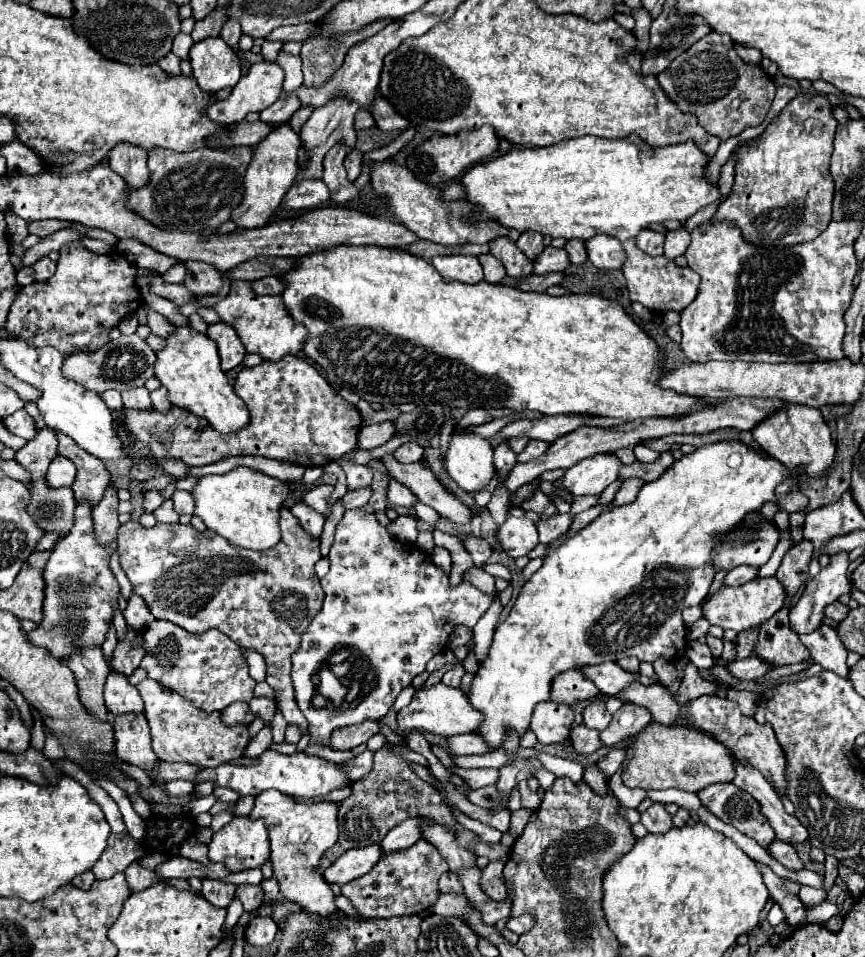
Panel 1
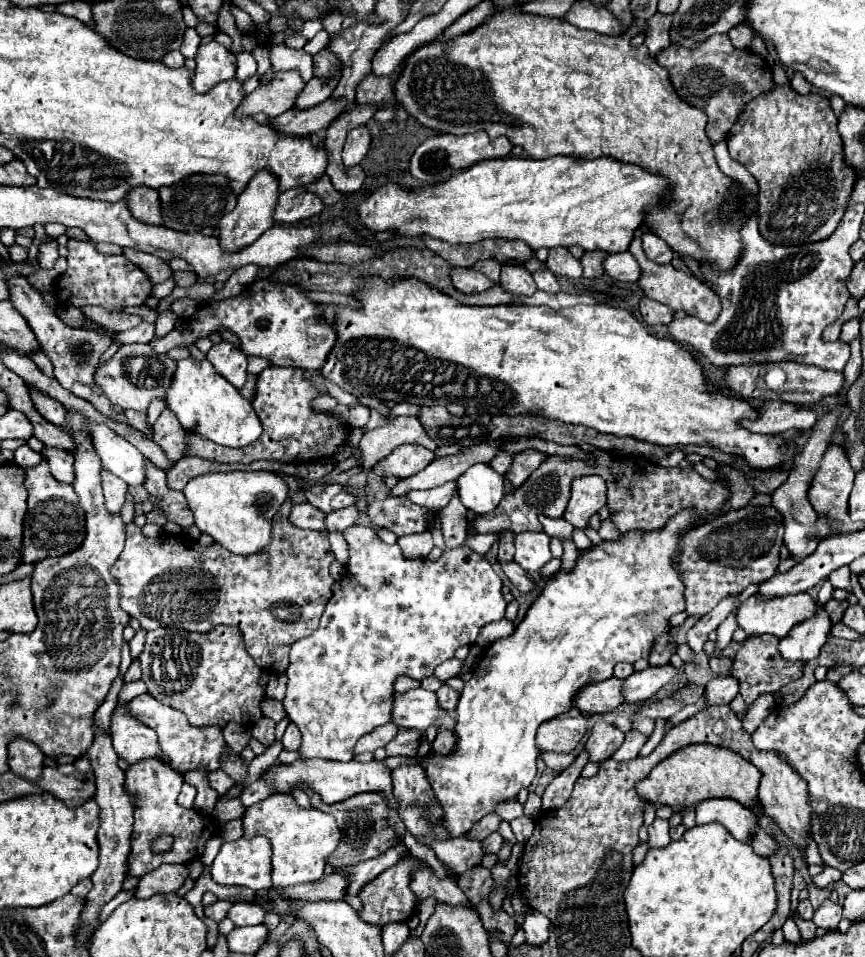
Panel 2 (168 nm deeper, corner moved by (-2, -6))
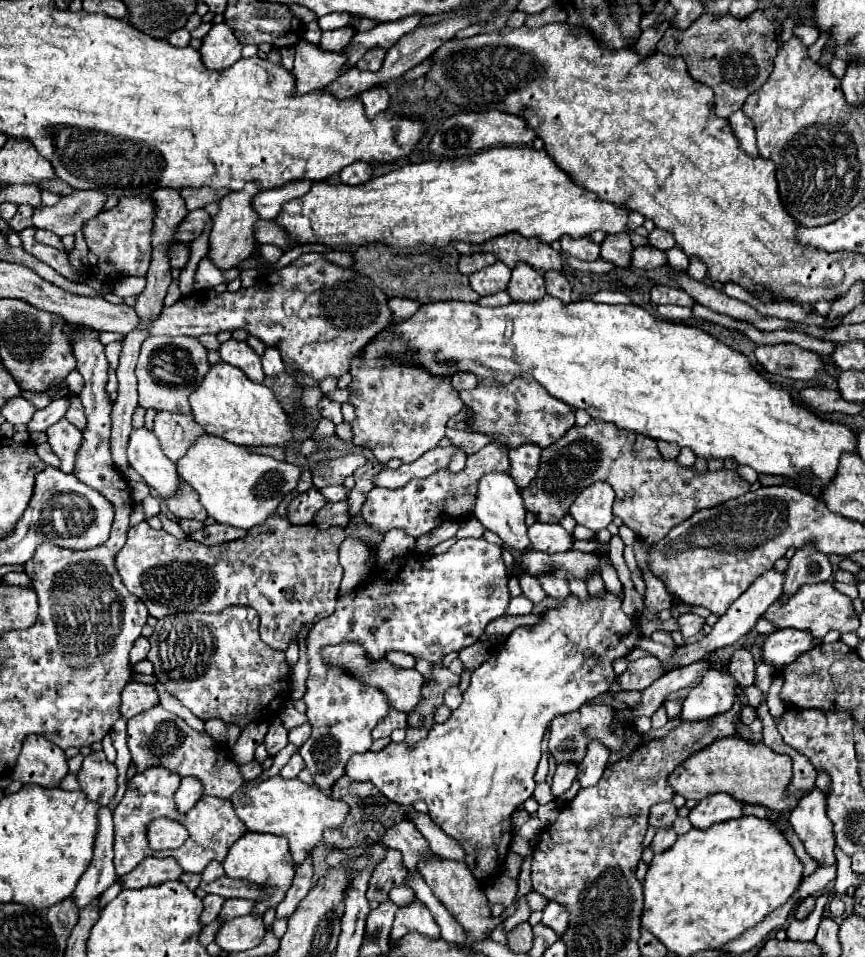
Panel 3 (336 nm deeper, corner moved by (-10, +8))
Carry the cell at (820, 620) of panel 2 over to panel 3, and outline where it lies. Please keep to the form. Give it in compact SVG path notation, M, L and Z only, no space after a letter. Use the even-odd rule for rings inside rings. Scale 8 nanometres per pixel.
M777 630L771 636L765 638L763 650L761 650L761 662L773 666L775 670L783 670L793 660L799 658L799 654L811 650L813 638L807 634L807 630Z

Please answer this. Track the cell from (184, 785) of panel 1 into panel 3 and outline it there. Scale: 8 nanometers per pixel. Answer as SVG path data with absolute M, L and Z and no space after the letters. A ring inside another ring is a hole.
M181 778L181 786L174 795L179 812L189 812L199 798L203 796L203 786L199 786L197 778Z

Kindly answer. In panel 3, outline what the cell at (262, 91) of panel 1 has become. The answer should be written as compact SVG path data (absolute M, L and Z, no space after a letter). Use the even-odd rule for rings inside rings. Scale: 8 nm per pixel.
M301 40L295 46L295 80L297 94L307 94L329 86L335 78L345 74L347 56L337 52L325 52L317 44Z

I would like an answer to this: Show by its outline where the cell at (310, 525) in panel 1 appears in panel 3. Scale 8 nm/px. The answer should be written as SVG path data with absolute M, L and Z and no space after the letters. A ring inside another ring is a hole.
M311 488L303 494L299 494L297 498L291 500L289 508L287 508L287 516L291 524L309 524L311 518L325 506L323 496L319 494L317 488Z

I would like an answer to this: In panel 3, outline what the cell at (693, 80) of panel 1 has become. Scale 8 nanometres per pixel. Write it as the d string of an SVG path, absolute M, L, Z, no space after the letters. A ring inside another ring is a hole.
M755 10L745 20L737 20L731 14L703 14L685 30L673 26L667 28L657 44L659 52L667 56L681 56L691 78L715 92L715 112L721 114L721 118L729 118L733 112L741 110L747 96L765 84L773 70L777 48L777 34L765 10Z

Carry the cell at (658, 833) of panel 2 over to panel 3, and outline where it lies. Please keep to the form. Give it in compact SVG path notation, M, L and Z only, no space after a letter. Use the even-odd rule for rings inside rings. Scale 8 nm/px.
M659 828L653 842L651 842L651 848L653 848L653 854L659 854L659 852L665 852L669 850L677 840L677 834L673 832L673 828Z

